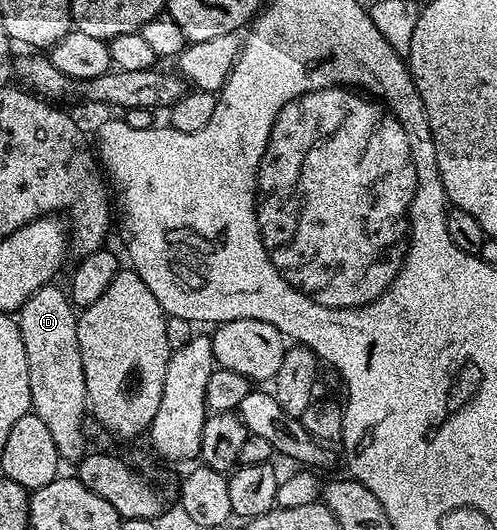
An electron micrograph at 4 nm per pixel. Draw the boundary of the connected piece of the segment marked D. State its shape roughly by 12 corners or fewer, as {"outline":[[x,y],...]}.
{"outline":[[48,284],[17,311],[31,409],[60,459],[88,449],[76,307]]}

